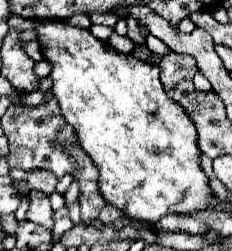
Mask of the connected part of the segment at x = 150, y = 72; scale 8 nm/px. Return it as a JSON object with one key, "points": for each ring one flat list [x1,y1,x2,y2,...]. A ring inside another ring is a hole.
{"points":[[61,20,37,22,37,32,45,58,53,64,49,74,53,78,51,92,59,102,65,122,75,128,81,148,99,168,99,190,111,206,121,210,123,216,143,222,147,228,155,228,161,216,197,214,215,204,209,178,199,162,201,150,195,124,187,112,165,94,157,66,145,64,133,56,117,54,89,30,63,24]]}

